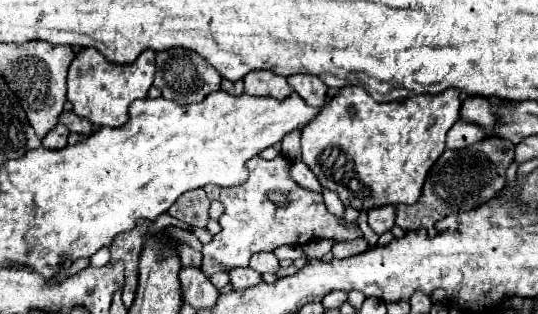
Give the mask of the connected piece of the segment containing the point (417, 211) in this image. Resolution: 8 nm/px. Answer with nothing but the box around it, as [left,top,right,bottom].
[395,138,515,232]

